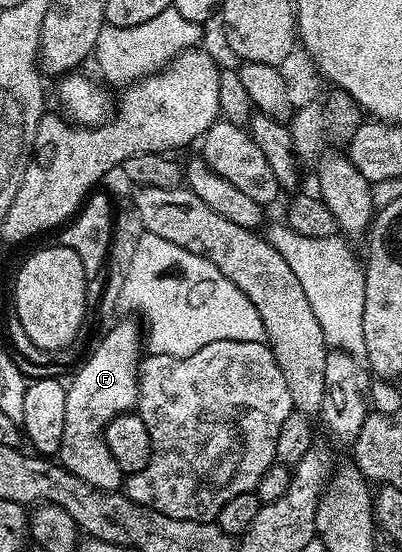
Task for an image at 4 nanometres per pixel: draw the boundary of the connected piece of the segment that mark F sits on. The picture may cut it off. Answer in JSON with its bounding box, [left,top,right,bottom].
[58,323,142,492]

